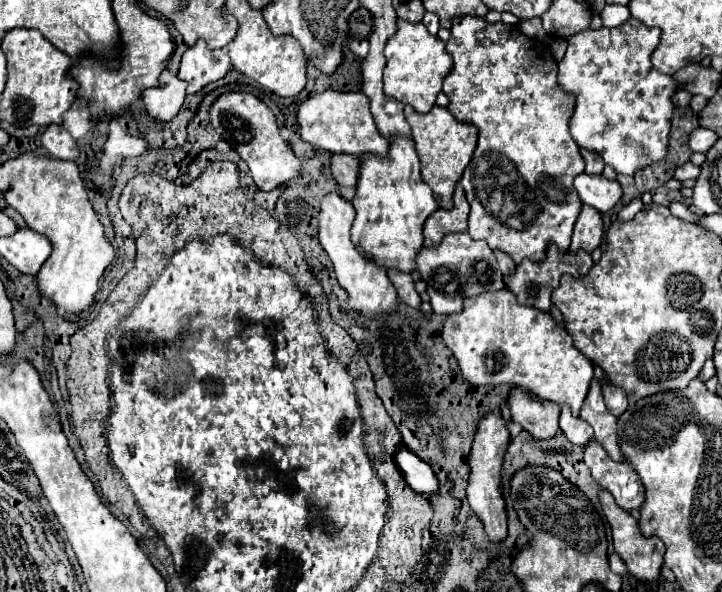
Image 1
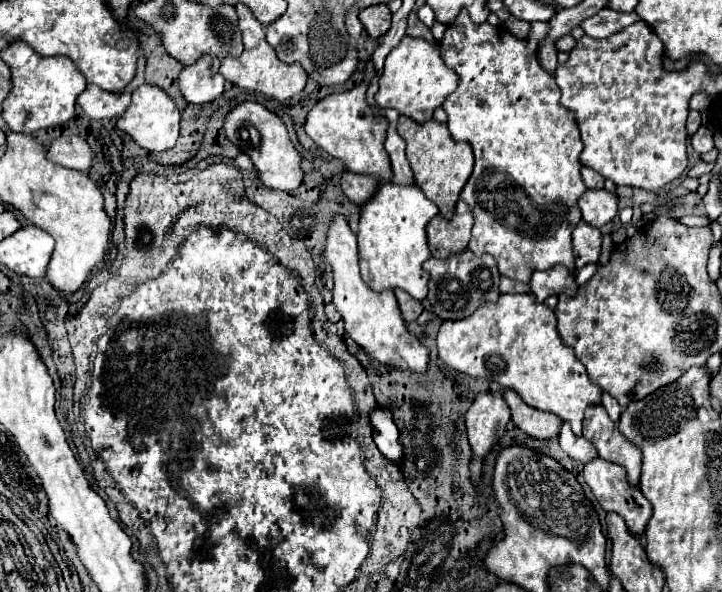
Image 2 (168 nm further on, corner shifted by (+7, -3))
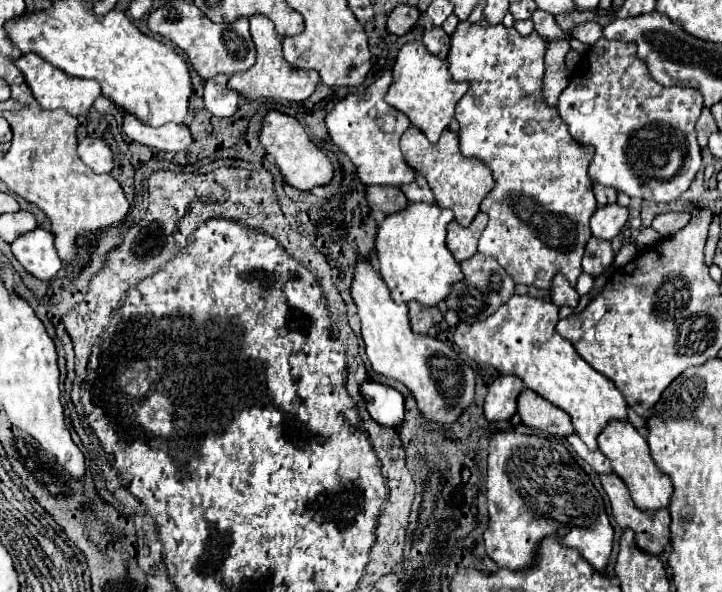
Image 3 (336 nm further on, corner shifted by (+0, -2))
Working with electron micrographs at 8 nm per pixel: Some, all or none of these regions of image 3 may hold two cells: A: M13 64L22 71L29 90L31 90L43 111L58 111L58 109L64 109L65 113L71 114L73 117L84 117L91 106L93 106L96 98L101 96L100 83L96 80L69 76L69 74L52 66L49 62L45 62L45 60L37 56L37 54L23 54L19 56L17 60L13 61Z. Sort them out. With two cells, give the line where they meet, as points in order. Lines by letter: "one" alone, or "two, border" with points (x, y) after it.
A: one

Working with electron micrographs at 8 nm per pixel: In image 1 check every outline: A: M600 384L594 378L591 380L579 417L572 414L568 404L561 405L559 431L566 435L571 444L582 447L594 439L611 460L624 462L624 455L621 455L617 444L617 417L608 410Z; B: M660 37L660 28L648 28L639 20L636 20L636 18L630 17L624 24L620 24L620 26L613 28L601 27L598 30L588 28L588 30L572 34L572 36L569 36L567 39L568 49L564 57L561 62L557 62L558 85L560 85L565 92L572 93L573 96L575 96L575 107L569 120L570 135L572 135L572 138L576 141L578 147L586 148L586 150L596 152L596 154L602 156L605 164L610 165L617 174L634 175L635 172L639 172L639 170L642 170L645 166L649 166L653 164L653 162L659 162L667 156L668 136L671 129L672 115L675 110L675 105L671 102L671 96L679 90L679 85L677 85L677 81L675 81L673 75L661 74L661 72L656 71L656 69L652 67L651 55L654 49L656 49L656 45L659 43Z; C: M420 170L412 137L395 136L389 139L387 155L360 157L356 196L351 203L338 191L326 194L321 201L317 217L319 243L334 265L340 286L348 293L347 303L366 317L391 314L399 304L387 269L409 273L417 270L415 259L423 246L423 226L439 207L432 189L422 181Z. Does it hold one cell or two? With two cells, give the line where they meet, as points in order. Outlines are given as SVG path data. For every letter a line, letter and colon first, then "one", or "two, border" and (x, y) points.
A: two, border (579, 417), (591, 427), (593, 438)
B: one
C: two, border (351, 202), (354, 209), (354, 216), (350, 227), (351, 241), (368, 259), (387, 268)

